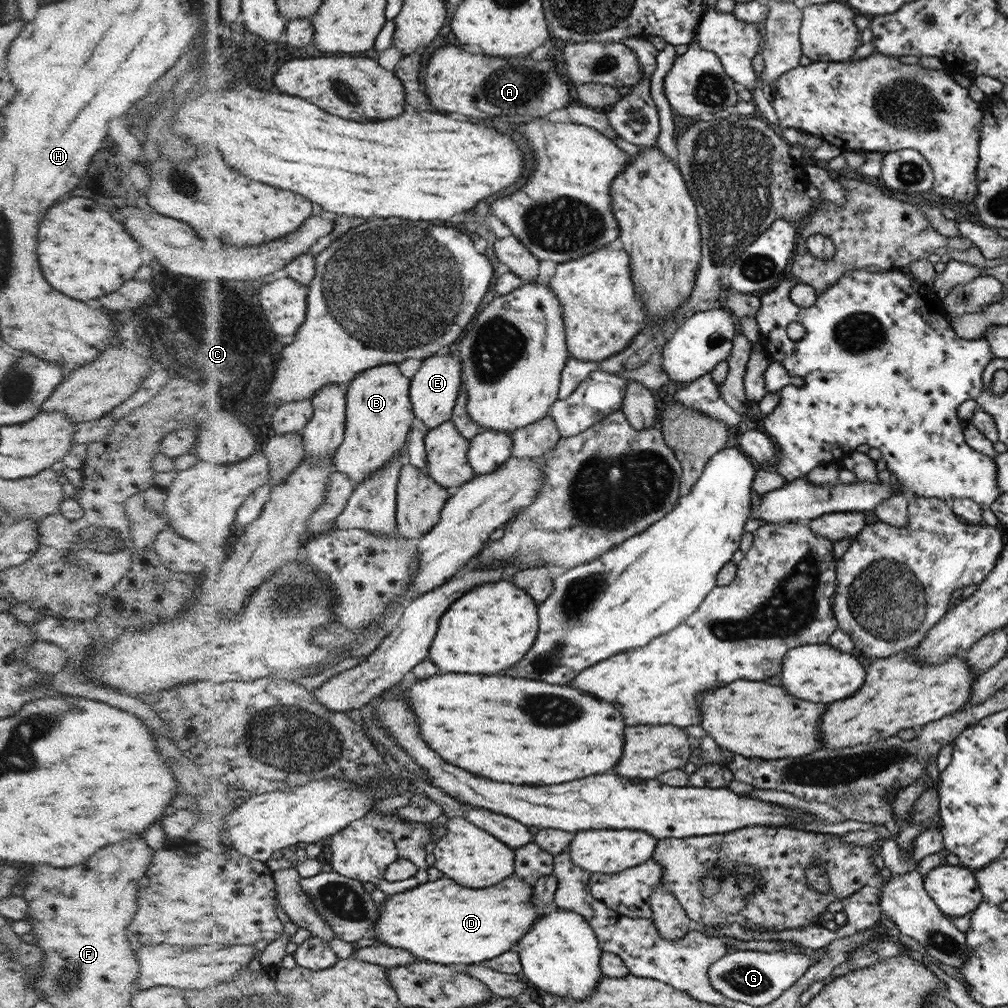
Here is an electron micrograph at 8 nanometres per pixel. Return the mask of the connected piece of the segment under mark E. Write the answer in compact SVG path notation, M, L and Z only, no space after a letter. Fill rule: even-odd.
M447 350L424 359L423 367L412 381L412 402L416 406L416 416L423 420L430 430L452 420L456 410L456 399L461 389L461 367L458 352Z

